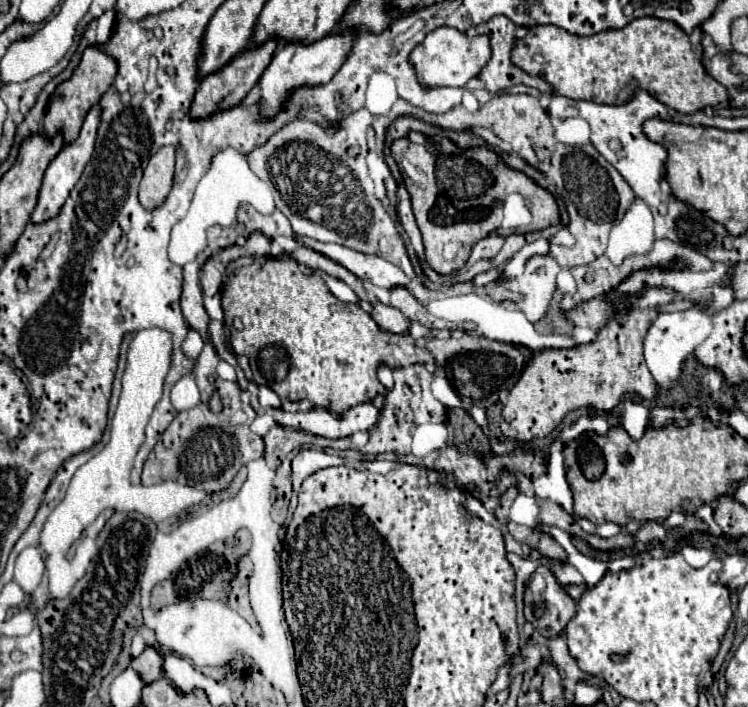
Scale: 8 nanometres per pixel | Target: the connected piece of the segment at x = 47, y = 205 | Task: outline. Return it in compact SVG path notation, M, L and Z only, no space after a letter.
M95 105L85 121L83 121L83 127L81 127L81 133L75 141L69 141L63 145L63 149L57 153L57 157L49 163L47 171L45 171L45 177L43 177L43 183L41 183L41 191L39 191L39 203L31 215L31 221L45 221L47 217L55 217L55 213L61 209L63 201L67 199L67 193L75 187L75 183L79 181L81 173L83 173L83 167L87 165L87 161L91 159L93 155L93 149L95 149L95 139L97 139L97 129L99 129L99 123L101 123L101 107Z

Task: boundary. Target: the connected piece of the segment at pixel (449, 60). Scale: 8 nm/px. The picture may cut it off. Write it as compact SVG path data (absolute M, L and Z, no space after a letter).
M437 27L435 31L427 33L427 37L411 51L411 63L415 65L415 71L419 73L419 81L423 81L423 85L445 85L445 87L463 87L471 77L479 75L479 71L483 69L483 65L487 65L487 61L491 59L491 43L487 35L473 35L469 37L467 33L453 29L453 27Z

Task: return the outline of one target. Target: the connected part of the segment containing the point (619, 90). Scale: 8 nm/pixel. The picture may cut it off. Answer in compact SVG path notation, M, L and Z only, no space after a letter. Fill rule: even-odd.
M641 17L631 21L623 29L609 29L595 33L591 37L573 35L557 25L539 25L531 27L529 33L517 41L515 53L511 53L515 65L531 75L547 79L555 93L569 99L587 99L605 105L623 105L633 99L633 95L643 89L667 107L679 113L695 113L705 107L715 107L729 99L727 89L715 81L703 67L703 45L691 43L691 37L673 21L661 21L655 17Z

